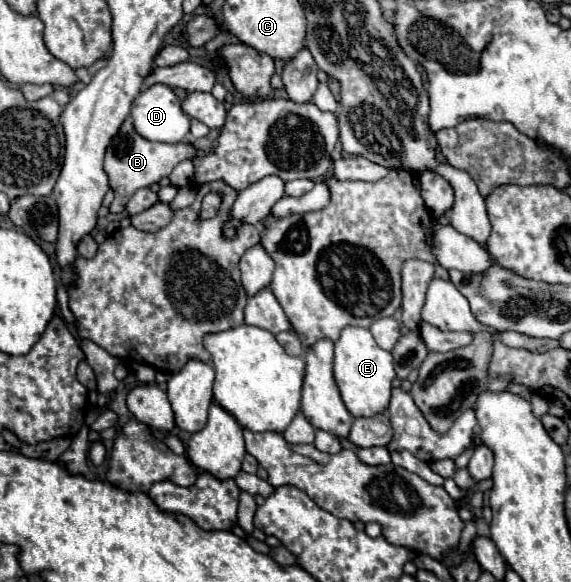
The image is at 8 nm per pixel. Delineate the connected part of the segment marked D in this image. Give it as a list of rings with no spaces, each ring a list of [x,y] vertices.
[[[168,85],[144,89],[132,105],[134,129],[148,141],[180,143],[190,133],[190,117],[180,109],[180,99]]]

